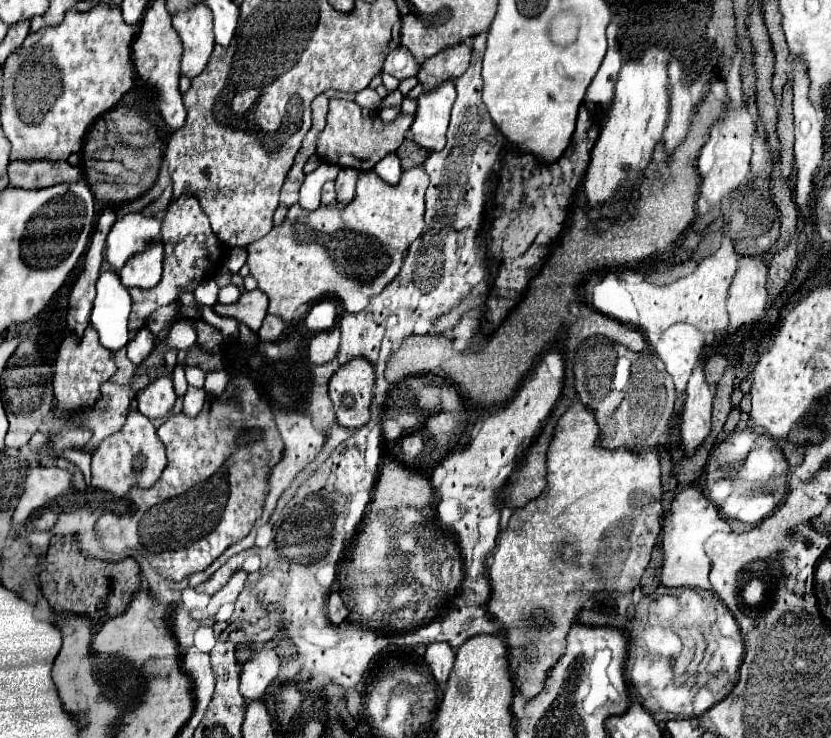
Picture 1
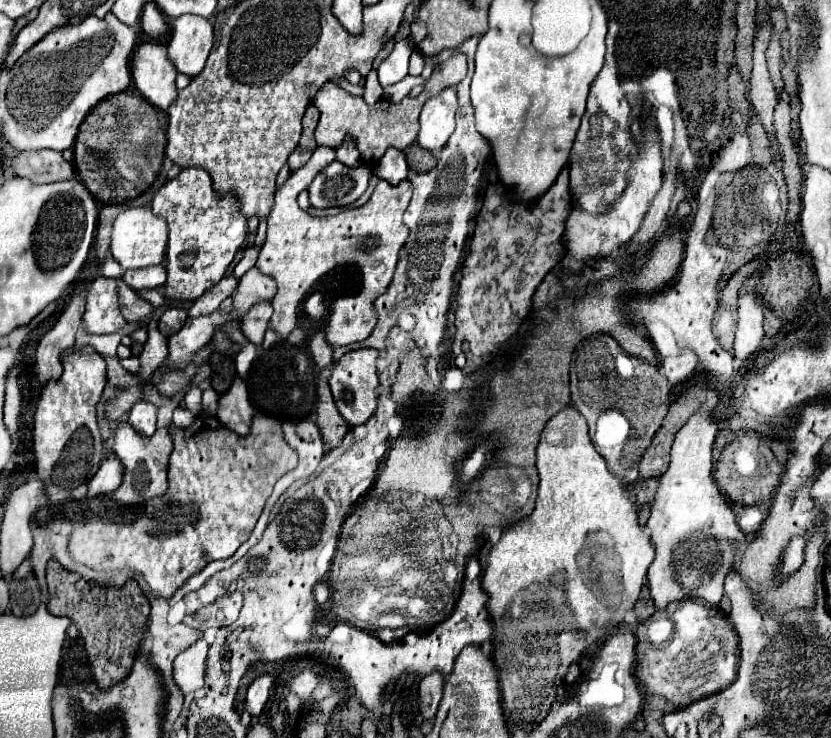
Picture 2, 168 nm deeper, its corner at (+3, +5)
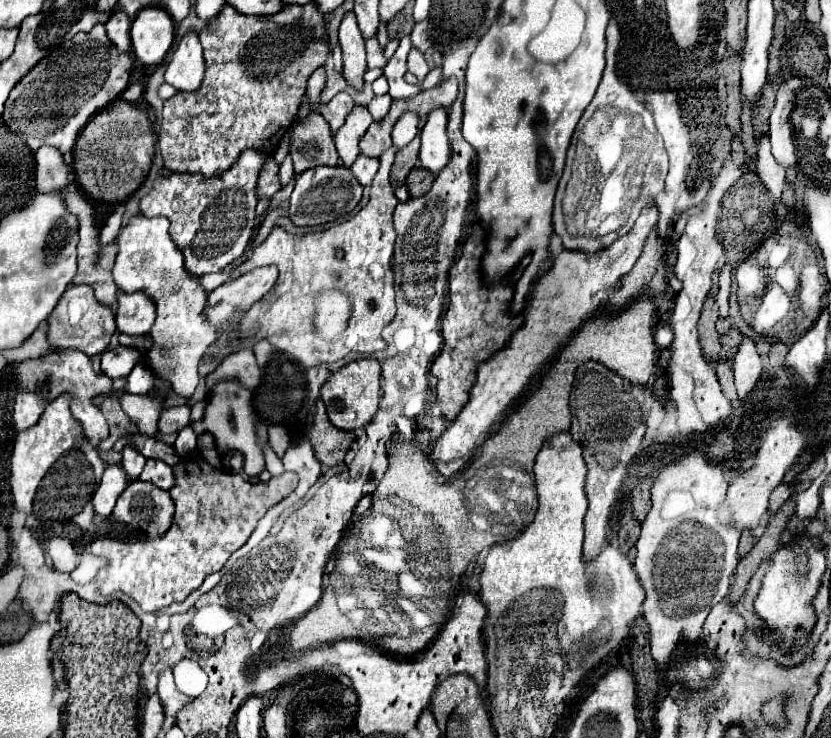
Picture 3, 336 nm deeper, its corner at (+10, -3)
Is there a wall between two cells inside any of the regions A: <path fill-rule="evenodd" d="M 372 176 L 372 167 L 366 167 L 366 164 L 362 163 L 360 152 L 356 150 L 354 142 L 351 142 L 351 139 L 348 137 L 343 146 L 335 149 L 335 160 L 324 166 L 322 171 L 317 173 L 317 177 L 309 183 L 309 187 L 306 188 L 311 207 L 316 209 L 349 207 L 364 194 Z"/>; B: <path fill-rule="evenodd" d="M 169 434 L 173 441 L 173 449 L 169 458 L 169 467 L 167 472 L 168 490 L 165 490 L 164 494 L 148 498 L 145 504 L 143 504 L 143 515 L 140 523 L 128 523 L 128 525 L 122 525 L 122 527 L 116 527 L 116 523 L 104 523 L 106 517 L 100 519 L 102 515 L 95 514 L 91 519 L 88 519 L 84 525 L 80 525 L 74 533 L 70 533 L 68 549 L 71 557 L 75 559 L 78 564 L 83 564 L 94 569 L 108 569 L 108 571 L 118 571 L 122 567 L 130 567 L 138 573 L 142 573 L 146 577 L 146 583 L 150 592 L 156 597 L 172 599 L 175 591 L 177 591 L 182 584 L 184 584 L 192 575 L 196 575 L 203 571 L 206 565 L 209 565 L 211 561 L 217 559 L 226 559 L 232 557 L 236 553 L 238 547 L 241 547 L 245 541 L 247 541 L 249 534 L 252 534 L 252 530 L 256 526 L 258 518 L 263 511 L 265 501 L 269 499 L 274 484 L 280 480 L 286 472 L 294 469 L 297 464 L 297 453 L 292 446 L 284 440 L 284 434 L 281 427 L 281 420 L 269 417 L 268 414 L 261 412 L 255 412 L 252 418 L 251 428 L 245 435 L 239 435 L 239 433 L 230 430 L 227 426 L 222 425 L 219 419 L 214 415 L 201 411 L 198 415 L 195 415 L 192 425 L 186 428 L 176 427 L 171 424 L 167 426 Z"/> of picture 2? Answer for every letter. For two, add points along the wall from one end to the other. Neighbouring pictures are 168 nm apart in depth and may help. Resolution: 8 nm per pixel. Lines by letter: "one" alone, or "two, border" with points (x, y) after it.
A: two, border (335, 160), (349, 168), (363, 164)
B: one

